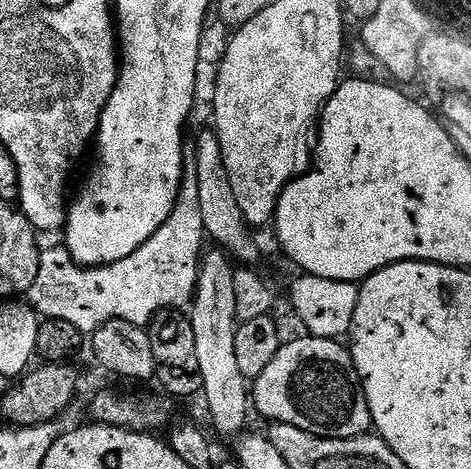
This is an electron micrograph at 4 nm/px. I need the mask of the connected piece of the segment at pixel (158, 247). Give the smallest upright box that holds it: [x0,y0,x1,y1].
[27,148,207,334]

